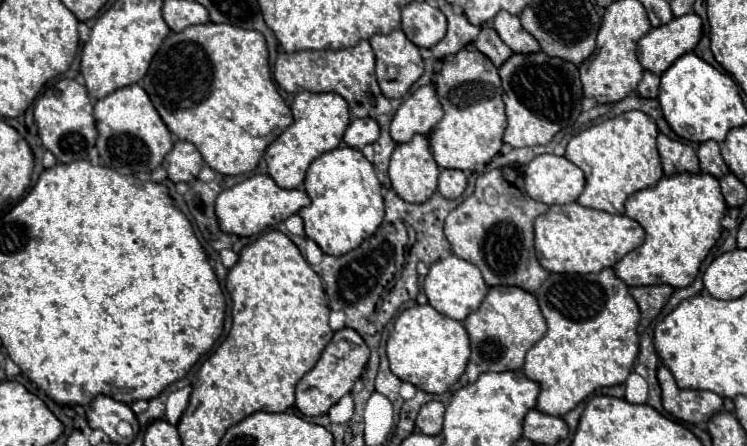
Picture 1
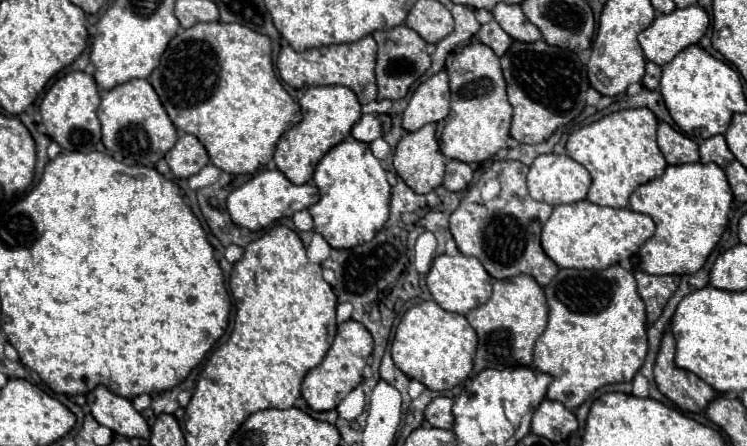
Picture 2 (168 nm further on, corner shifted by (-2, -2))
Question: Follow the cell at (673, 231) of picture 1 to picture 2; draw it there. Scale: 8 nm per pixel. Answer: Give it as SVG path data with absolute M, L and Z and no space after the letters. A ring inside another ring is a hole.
M677 164L667 166L663 176L641 184L631 194L631 208L649 214L657 226L655 236L649 238L637 252L641 268L653 274L693 274L697 272L715 244L719 242L729 220L729 182L721 166L709 164Z

